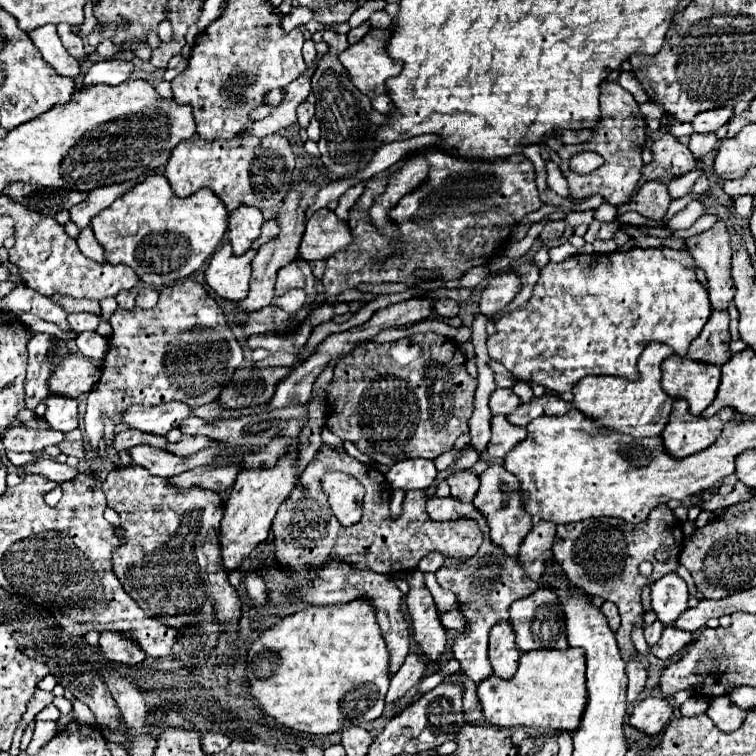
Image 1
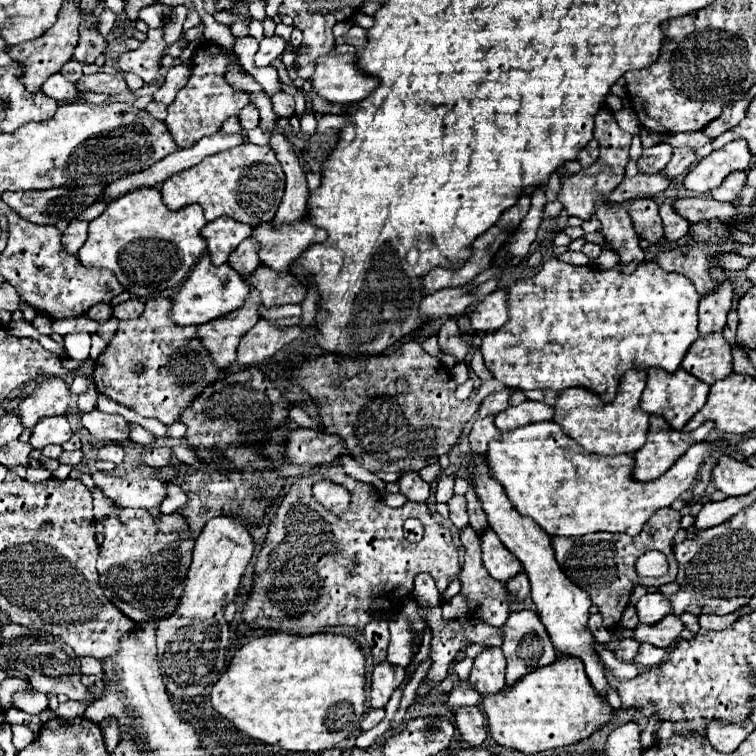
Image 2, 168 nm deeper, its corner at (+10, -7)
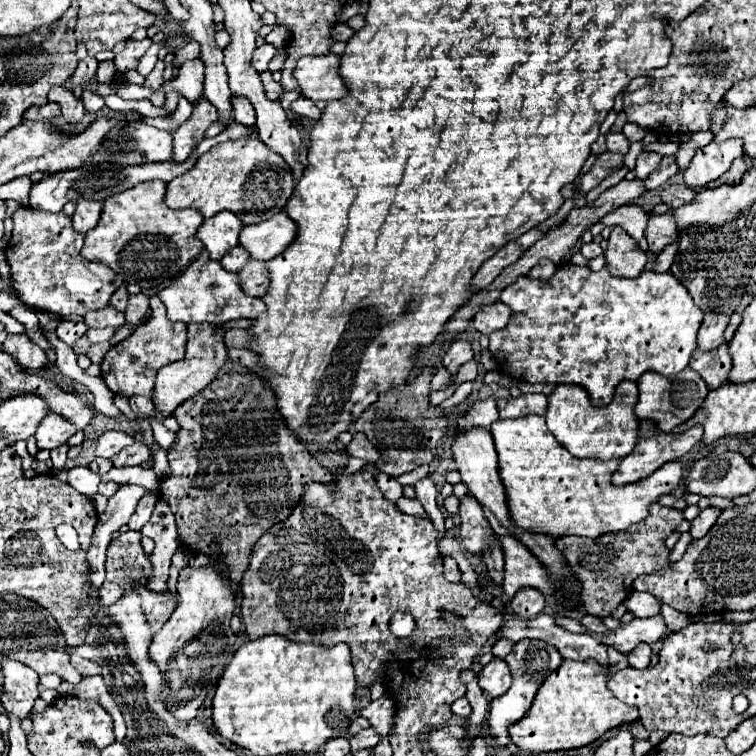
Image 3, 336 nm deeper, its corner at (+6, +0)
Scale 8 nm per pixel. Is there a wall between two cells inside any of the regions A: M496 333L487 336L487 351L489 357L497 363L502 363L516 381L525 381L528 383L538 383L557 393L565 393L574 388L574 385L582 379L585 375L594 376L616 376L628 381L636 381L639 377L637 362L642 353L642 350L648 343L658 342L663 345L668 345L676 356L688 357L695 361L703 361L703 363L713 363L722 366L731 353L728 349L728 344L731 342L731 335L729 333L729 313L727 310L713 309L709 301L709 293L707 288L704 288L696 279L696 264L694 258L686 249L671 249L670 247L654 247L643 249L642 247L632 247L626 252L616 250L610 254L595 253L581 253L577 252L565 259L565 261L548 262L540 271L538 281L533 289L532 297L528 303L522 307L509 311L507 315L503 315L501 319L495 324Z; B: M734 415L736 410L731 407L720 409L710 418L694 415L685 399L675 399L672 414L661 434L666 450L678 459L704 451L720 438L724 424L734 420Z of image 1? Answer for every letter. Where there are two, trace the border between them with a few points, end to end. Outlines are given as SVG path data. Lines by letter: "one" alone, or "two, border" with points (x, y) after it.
A: two, border (713, 309), (699, 334), (688, 345), (686, 355)
B: one

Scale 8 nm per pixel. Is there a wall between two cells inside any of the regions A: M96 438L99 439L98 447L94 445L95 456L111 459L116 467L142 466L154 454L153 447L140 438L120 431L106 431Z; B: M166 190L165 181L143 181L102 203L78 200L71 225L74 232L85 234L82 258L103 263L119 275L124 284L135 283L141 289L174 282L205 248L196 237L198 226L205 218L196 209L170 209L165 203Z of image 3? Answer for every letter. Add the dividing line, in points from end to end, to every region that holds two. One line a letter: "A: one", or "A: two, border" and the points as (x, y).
A: two, border (136, 437), (132, 444), (126, 446), (110, 458)
B: two, border (102, 203), (97, 222), (85, 234)

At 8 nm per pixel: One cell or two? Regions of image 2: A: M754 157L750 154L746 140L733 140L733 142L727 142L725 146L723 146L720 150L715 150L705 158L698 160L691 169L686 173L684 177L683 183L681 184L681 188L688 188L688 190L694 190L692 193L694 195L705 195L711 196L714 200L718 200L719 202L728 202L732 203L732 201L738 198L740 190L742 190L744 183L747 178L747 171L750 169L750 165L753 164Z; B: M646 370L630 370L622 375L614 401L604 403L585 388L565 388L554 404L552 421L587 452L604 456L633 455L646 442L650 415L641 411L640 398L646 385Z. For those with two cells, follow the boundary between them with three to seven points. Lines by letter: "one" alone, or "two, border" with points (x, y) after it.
A: two, border (745, 172), (743, 170), (732, 171), (708, 195)
B: one

